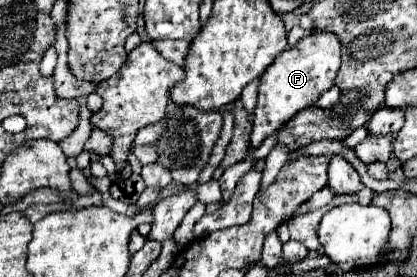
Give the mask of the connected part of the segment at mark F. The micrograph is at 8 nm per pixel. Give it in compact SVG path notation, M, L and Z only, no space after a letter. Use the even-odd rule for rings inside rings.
M316 32L302 38L296 46L284 50L276 62L262 74L258 104L254 110L254 130L250 138L252 152L276 130L280 130L294 114L312 106L326 90L334 86L340 70L340 42L330 32Z

